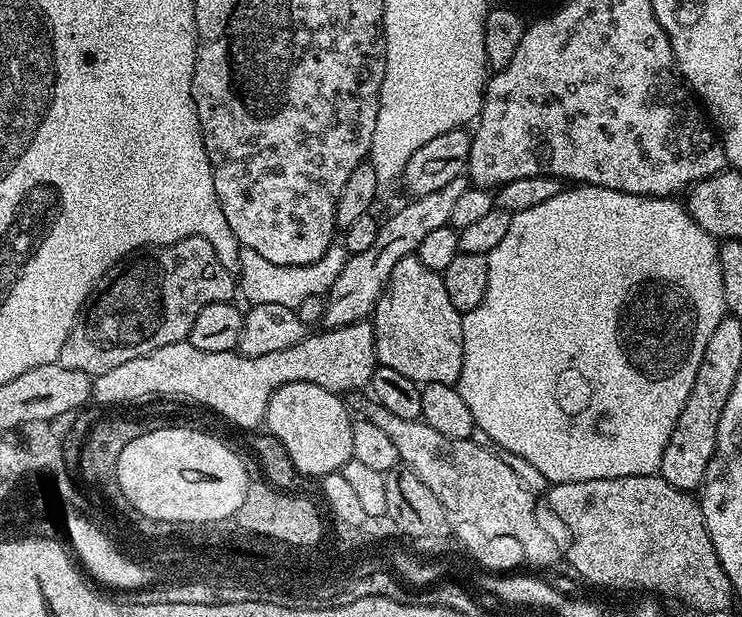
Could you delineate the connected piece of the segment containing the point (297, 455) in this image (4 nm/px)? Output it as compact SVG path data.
M310 382L287 384L270 398L264 415L267 431L286 446L286 454L290 454L296 469L306 478L341 471L344 463L352 459L354 420L348 417L348 408L340 400L343 399L337 393Z

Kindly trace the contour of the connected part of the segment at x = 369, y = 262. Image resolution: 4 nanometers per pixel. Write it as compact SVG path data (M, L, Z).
M463 175L446 182L442 190L434 190L434 194L422 194L409 199L405 208L400 208L388 221L383 221L378 230L378 238L362 254L351 254L348 261L340 268L340 273L332 276L332 284L326 293L324 304L325 329L341 328L347 324L353 324L358 320L371 317L384 287L388 285L390 274L394 266L402 258L413 255L418 250L422 238L434 230L445 227L460 200L460 195L470 188L469 181Z

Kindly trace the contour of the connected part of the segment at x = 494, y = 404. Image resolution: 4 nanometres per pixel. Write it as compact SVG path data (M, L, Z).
M593 184L568 186L531 210L513 212L506 238L502 238L502 242L487 255L486 294L474 310L462 316L462 374L454 387L462 394L462 402L470 406L476 426L489 435L491 443L497 449L505 448L500 450L509 457L521 456L530 462L548 482L565 484L575 480L650 476L660 471L666 442L670 442L678 414L689 397L702 360L702 350L706 350L714 326L726 318L717 241L694 222L687 207L678 201L659 196L635 196Z

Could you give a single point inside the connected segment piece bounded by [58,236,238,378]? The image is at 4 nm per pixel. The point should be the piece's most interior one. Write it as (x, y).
(147, 300)

